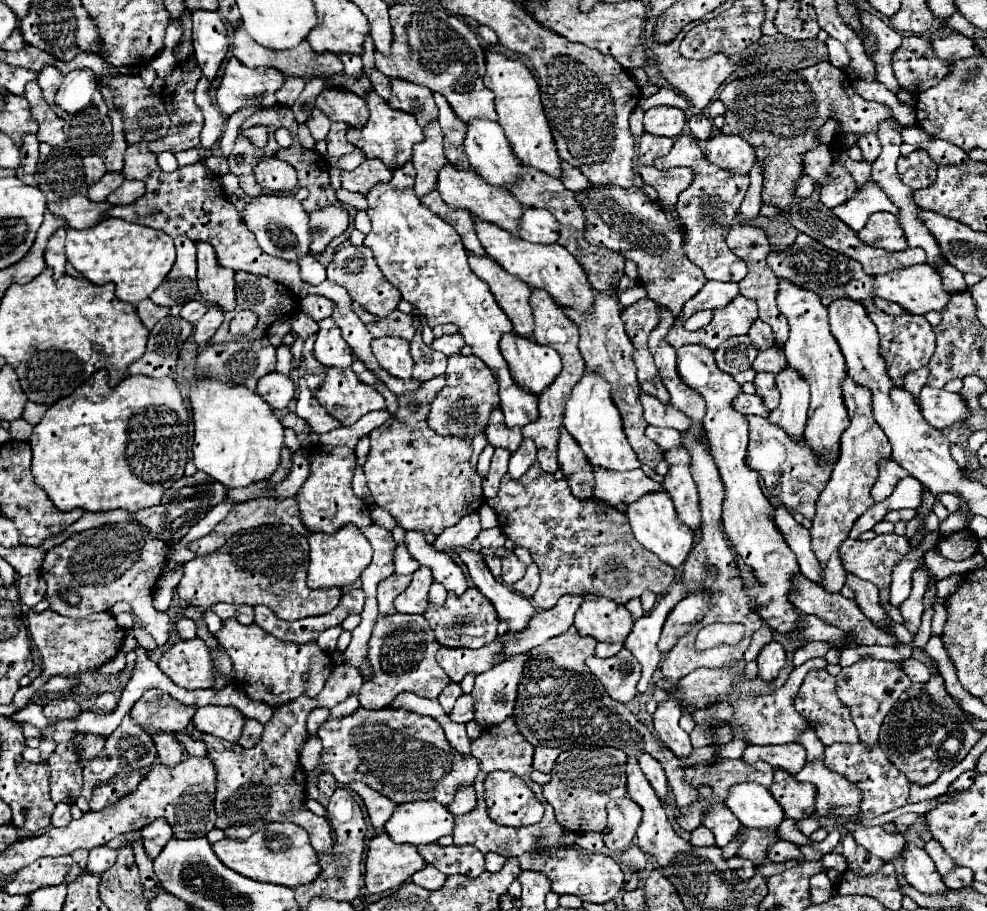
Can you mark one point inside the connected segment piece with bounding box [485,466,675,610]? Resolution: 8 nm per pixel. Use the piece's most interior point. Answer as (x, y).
(582, 547)

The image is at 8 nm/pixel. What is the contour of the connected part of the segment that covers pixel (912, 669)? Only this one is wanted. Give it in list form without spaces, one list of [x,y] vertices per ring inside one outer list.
[[[912,657],[904,662],[903,670],[912,683],[925,683],[930,679],[928,667]]]

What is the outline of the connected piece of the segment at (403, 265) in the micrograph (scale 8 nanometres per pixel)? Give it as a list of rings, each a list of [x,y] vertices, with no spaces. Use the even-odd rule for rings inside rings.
[[[407,162],[393,172],[393,180],[389,184],[379,184],[371,190],[371,194],[367,194],[367,214],[373,230],[365,236],[365,246],[373,250],[377,266],[383,276],[399,288],[403,300],[427,316],[429,326],[447,322],[459,326],[459,334],[473,348],[473,354],[481,358],[497,378],[499,408],[505,414],[505,424],[509,428],[523,428],[525,424],[535,422],[539,412],[537,398],[533,394],[523,394],[523,390],[515,386],[509,366],[499,352],[499,340],[503,334],[513,332],[513,324],[495,302],[491,290],[487,290],[487,284],[469,268],[467,252],[459,242],[459,234],[455,234],[447,222],[443,222],[437,214],[431,214],[431,210],[421,204],[413,186],[415,168]]]

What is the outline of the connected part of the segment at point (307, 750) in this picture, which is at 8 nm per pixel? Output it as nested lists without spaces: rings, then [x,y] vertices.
[[[309,738],[303,746],[303,752],[301,752],[301,766],[305,772],[311,772],[317,764],[321,756],[321,740],[319,738]]]

